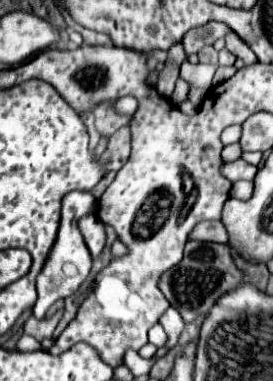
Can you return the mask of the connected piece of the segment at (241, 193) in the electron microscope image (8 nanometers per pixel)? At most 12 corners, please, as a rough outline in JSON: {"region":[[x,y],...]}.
{"region":[[235,182],[231,196],[249,200],[253,194],[253,182]]}

